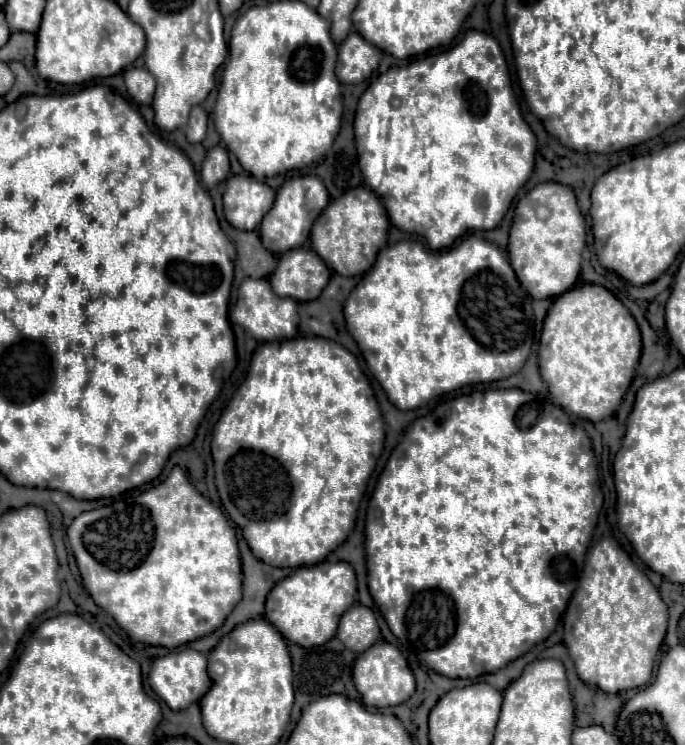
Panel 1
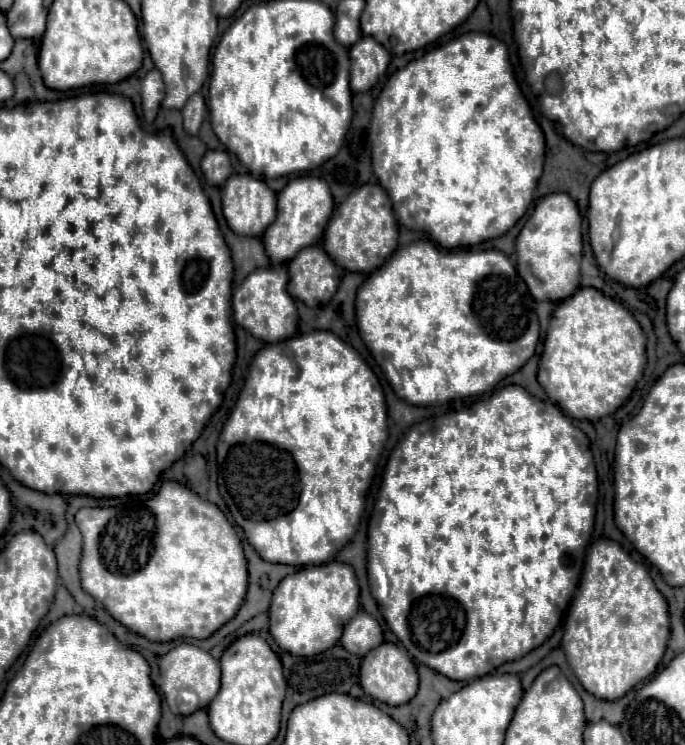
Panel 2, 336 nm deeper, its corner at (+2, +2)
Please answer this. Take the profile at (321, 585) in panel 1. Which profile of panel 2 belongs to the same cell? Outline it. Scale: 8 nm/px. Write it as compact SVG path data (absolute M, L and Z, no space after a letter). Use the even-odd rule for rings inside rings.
M327 562L321 566L307 566L291 576L285 576L279 586L273 590L273 600L269 608L269 632L275 638L277 646L291 652L293 656L315 656L319 652L329 650L339 638L345 624L359 610L359 584L355 572L349 564L343 562Z

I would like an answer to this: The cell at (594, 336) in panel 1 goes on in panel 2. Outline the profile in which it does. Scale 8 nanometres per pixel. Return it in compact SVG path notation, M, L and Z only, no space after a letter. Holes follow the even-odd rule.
M579 288L551 316L539 362L539 384L567 416L597 422L631 396L645 362L645 334L633 314L595 288Z

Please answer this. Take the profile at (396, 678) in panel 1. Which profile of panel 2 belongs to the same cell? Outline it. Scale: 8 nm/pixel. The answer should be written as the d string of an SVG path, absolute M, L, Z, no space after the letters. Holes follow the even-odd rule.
M383 642L379 648L373 648L361 662L359 670L359 682L367 696L381 700L389 706L399 706L415 698L417 694L417 668L413 658L407 654L407 650L393 642Z

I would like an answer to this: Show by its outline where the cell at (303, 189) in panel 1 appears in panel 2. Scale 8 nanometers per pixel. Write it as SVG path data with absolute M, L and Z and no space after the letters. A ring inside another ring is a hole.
M315 176L293 178L279 192L277 220L263 234L263 244L265 244L267 256L273 258L273 262L289 262L299 250L303 250L311 244L317 244L327 226L331 210L333 210L333 196L323 178L315 178Z

